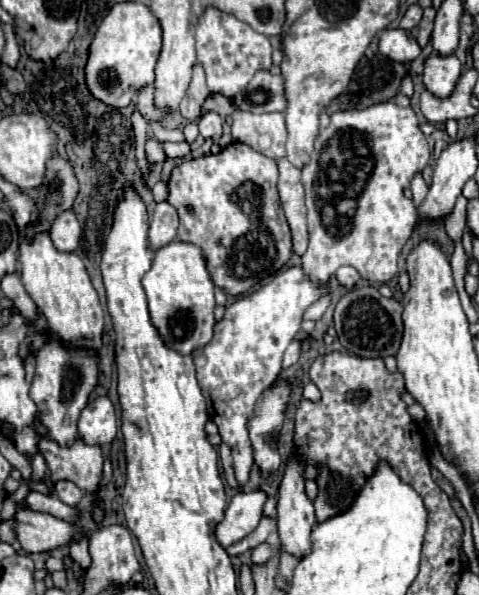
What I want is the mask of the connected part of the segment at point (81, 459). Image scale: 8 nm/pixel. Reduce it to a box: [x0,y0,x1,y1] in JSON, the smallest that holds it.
[38,438,102,492]

